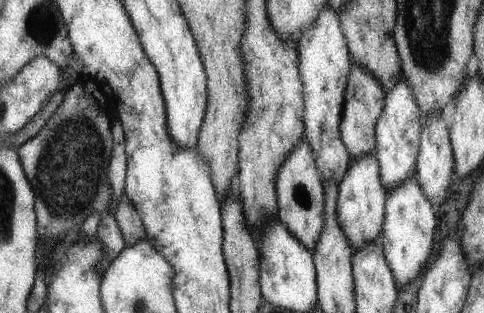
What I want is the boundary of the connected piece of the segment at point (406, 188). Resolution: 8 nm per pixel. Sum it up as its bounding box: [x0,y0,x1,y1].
[379,173,438,288]

